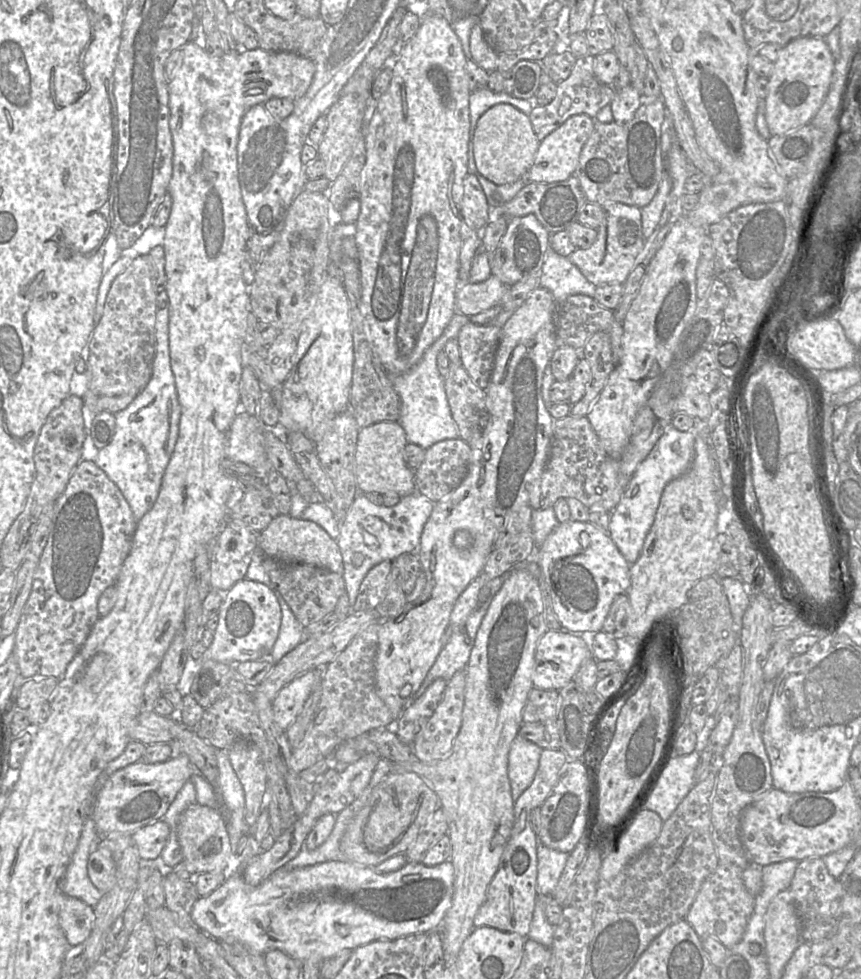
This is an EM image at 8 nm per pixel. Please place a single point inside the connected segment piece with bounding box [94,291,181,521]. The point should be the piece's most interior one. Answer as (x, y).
(146, 432)

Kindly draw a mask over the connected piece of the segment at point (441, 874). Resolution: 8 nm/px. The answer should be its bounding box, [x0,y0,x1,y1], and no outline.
[191,860,455,962]

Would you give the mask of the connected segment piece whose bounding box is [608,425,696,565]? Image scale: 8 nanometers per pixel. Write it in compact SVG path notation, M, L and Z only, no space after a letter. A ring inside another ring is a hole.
M670 425L648 456L639 464L619 504L610 513L608 535L630 565L640 557L665 487L689 469L694 457L695 436L693 430L682 432Z

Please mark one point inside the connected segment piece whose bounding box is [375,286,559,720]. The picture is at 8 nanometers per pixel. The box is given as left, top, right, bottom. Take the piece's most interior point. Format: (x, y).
(511, 457)

